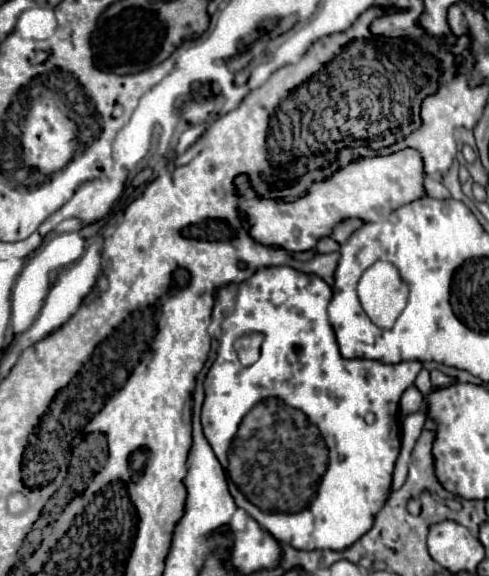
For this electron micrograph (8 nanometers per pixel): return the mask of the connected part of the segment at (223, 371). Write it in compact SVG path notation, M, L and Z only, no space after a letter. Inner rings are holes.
M269 266L259 268L249 280L239 284L235 310L221 324L221 346L217 350L217 360L213 362L205 380L205 402L201 412L203 432L223 466L227 466L227 450L239 428L243 416L265 398L281 398L285 404L305 412L313 424L319 426L327 448L329 466L317 490L317 498L307 510L295 514L265 514L253 506L237 488L233 488L233 498L239 508L253 516L261 528L265 528L279 542L289 544L297 550L345 550L349 544L359 540L371 526L379 508L385 504L391 488L391 476L395 460L401 448L401 424L399 424L399 400L401 394L415 382L421 370L421 362L401 362L401 364L381 364L377 360L349 360L339 350L335 342L333 328L327 320L327 304L331 300L331 288L325 280L313 274L299 272L291 266ZM263 334L261 356L255 364L243 366L239 362L235 342L241 336ZM375 414L375 422L367 424L365 416Z

